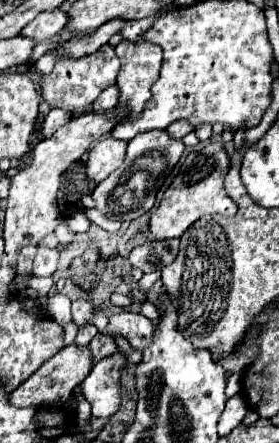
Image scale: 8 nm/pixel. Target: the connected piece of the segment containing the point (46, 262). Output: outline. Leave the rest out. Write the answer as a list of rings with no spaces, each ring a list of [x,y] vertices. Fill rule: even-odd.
[[[37,247],[37,255],[33,261],[33,275],[35,277],[47,277],[53,275],[57,269],[57,261],[59,261],[59,251],[51,249],[51,247]]]

